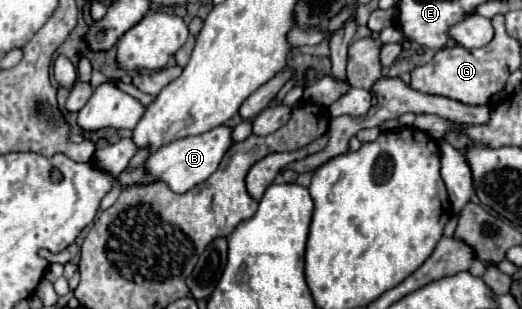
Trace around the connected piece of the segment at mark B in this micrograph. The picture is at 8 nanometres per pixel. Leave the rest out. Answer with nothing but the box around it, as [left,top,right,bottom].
[119,126,233,194]

